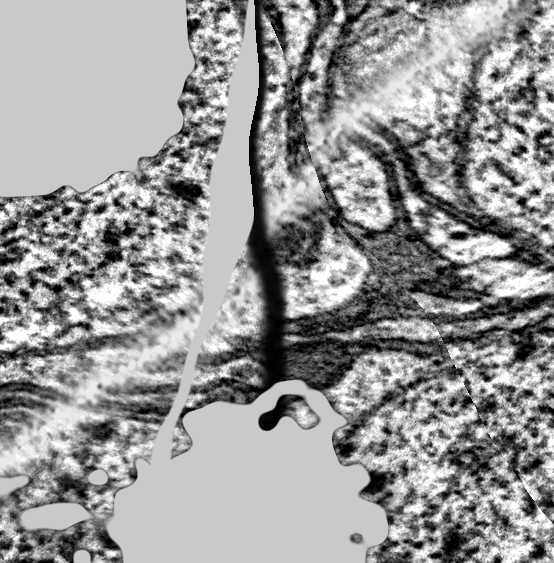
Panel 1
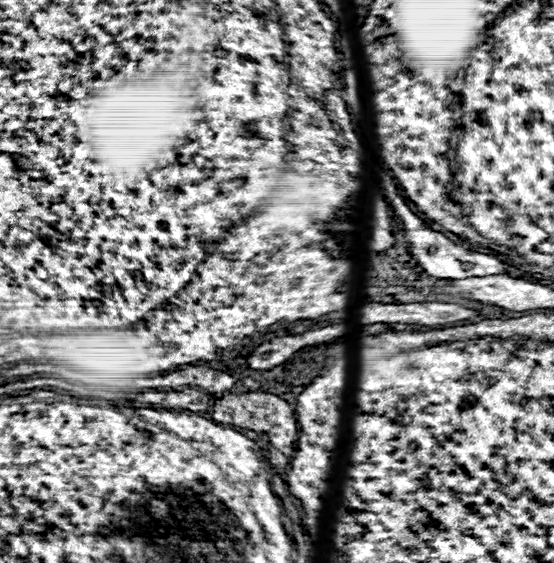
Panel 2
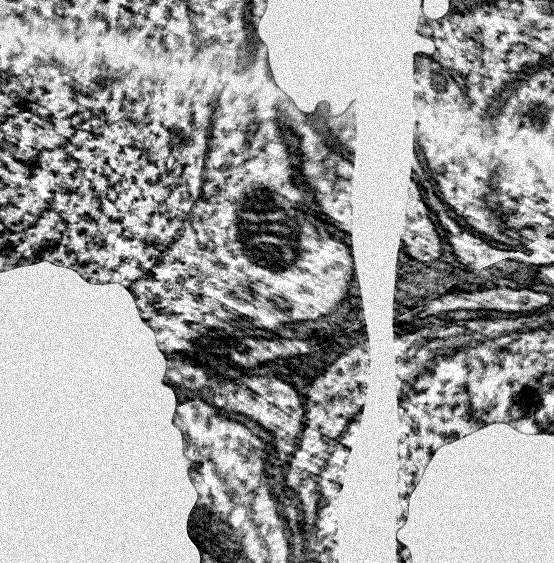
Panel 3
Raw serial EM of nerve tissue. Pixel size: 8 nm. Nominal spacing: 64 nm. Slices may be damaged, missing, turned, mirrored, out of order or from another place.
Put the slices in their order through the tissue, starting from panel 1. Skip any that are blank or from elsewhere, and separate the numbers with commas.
1, 2, 3

